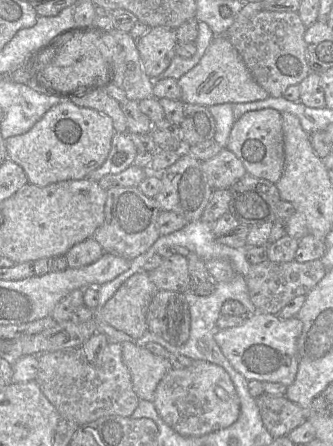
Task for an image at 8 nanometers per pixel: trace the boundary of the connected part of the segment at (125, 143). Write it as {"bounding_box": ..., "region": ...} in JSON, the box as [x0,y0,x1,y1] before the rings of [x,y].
{"bounding_box":[87,133,138,182],"region":[[[115,133],[111,150],[106,161],[87,178],[98,182],[106,175],[121,173],[133,165],[138,150],[131,140],[129,133]]]}

